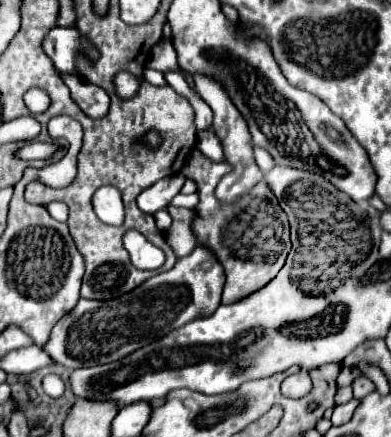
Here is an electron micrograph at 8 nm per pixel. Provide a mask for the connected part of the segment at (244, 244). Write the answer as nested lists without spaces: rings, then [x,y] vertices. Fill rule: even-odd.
[[[193,151],[191,157],[187,159],[185,167],[181,173],[187,179],[193,179],[197,183],[197,195],[199,203],[195,211],[199,213],[197,219],[193,219],[193,233],[197,233],[197,243],[213,251],[217,261],[225,269],[225,289],[223,289],[223,299],[221,303],[229,305],[239,301],[241,297],[249,297],[257,289],[265,287],[279,269],[283,267],[289,251],[291,251],[291,241],[289,241],[289,221],[285,211],[281,209],[277,197],[265,183],[257,183],[253,191],[247,191],[241,195],[241,199],[233,203],[219,203],[215,199],[215,187],[223,175],[231,171],[227,161],[215,163],[209,157],[205,157],[201,151]]]

